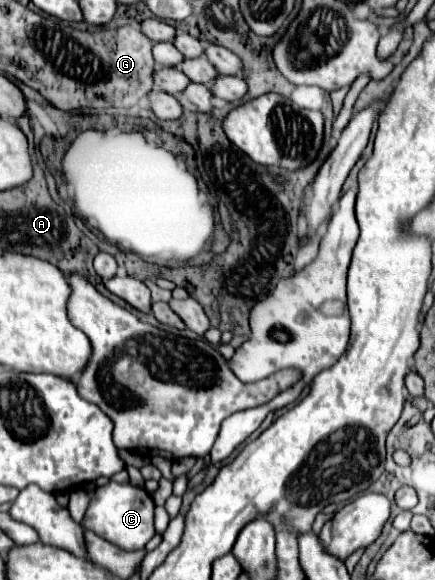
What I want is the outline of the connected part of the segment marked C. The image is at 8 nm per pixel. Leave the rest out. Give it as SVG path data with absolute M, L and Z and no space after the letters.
M110 480L108 484L96 488L96 494L86 510L82 524L122 550L144 550L146 542L156 534L154 508L156 506L146 490L136 488L132 484L118 484Z

